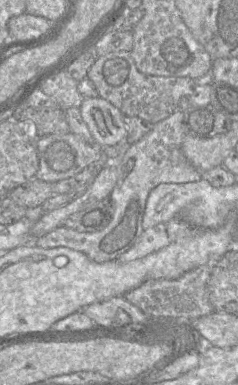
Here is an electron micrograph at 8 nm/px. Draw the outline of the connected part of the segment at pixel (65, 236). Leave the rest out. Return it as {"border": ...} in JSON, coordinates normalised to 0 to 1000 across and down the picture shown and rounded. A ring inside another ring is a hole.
{"border":[[[769,249],[710,304],[643,322],[639,335],[584,366],[546,374],[487,418],[492,473],[458,509],[475,532],[475,561],[433,597],[332,603],[252,587],[160,621],[139,621],[134,631],[185,647],[282,642],[353,657],[408,683],[487,675],[538,652],[605,600],[601,558],[622,506],[643,488],[681,475],[786,475],[845,465],[845,447],[794,423],[765,395],[769,304],[794,275],[794,249]]]}

